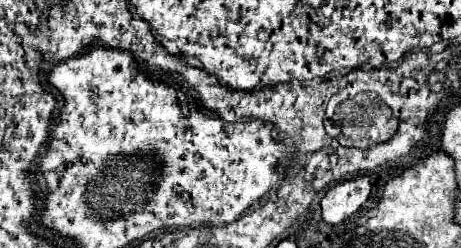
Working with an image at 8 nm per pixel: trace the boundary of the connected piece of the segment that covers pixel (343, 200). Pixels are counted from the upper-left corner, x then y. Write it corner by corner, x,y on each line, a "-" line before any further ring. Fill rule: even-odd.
366,175
340,181
322,197
322,217
328,225
348,219
370,195
370,179

